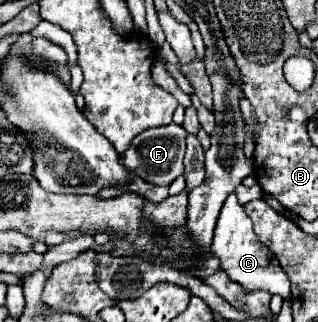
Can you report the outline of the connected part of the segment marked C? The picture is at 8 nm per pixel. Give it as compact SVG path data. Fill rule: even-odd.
M231 192L231 196L225 200L221 208L211 250L213 250L213 256L219 258L219 270L223 270L233 282L241 284L245 290L249 292L267 290L269 294L279 294L285 300L291 298L287 274L283 272L279 262L275 262L275 256L271 254L271 250L267 250L267 246L259 242L257 234L253 232L251 220L247 218L243 206L237 202L235 192Z

